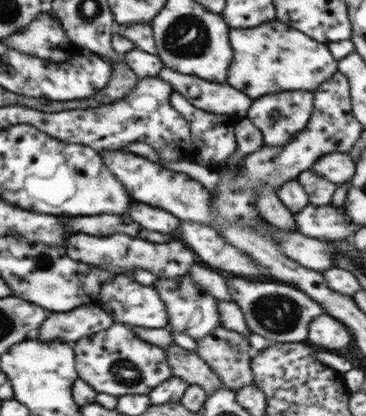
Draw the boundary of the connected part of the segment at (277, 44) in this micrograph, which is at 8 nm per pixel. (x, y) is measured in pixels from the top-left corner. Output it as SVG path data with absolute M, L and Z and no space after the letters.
M276 19L256 28L231 28L228 38L233 59L227 72L227 83L251 99L289 90L314 92L337 71L337 60L326 43L316 42Z

